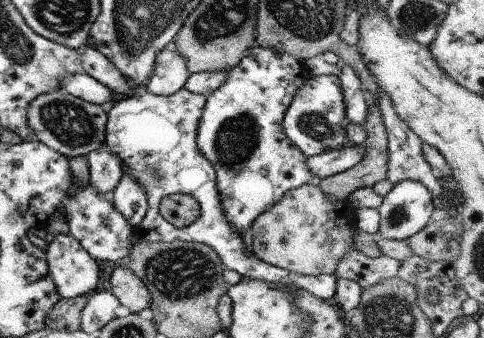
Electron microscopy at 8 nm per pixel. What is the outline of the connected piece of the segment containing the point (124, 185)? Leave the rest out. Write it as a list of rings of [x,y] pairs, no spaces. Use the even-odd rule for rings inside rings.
[[[129,175],[120,178],[117,188],[110,195],[113,206],[135,228],[143,220],[148,209],[146,192]]]

